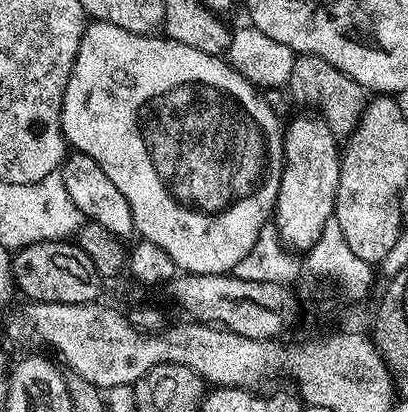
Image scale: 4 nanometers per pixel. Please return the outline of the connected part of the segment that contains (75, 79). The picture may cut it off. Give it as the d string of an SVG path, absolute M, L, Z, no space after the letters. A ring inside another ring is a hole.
M93 20L91 23L85 24L84 34L82 35L82 43L78 43L78 55L74 67L70 71L70 79L66 83L66 91L64 92L64 102L62 103L62 111L60 112L60 126L64 132L64 140L77 153L85 153L90 155L90 159L94 159L94 163L98 163L102 167L102 171L106 171L106 176L114 182L114 187L118 187L118 191L122 191L122 195L126 195L126 203L130 203L130 215L135 232L140 232L139 236L143 240L150 243L158 243L158 247L162 247L162 251L166 251L166 255L170 255L170 259L174 259L177 270L186 273L227 273L231 274L238 263L241 262L246 255L250 254L250 249L254 247L254 243L258 240L259 232L262 231L264 225L269 224L273 220L276 212L276 200L278 199L278 187L282 179L282 171L284 170L284 129L282 121L276 118L276 113L259 97L257 86L251 85L243 75L241 75L234 66L229 65L223 56L215 57L206 51L198 51L198 47L186 47L186 43L178 43L174 39L163 35L145 35L131 33L122 27L115 26L114 23L106 21Z

